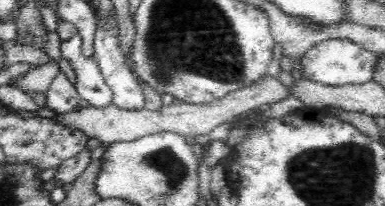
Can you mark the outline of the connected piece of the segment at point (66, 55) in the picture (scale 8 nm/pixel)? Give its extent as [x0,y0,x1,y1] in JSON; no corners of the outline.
[60,33,113,107]

